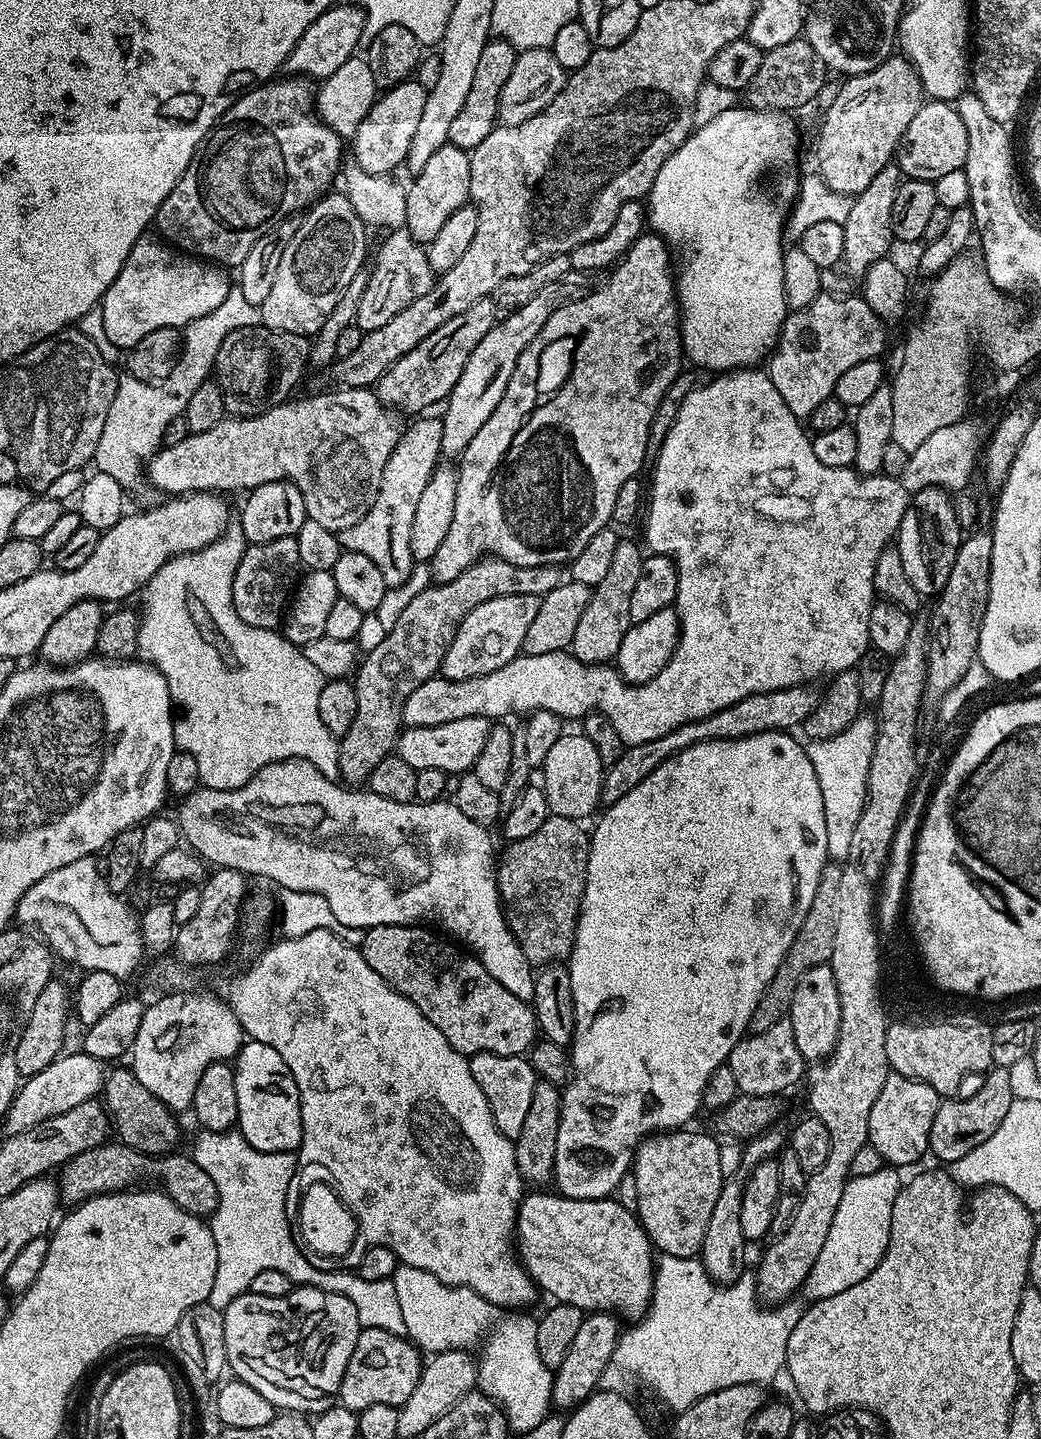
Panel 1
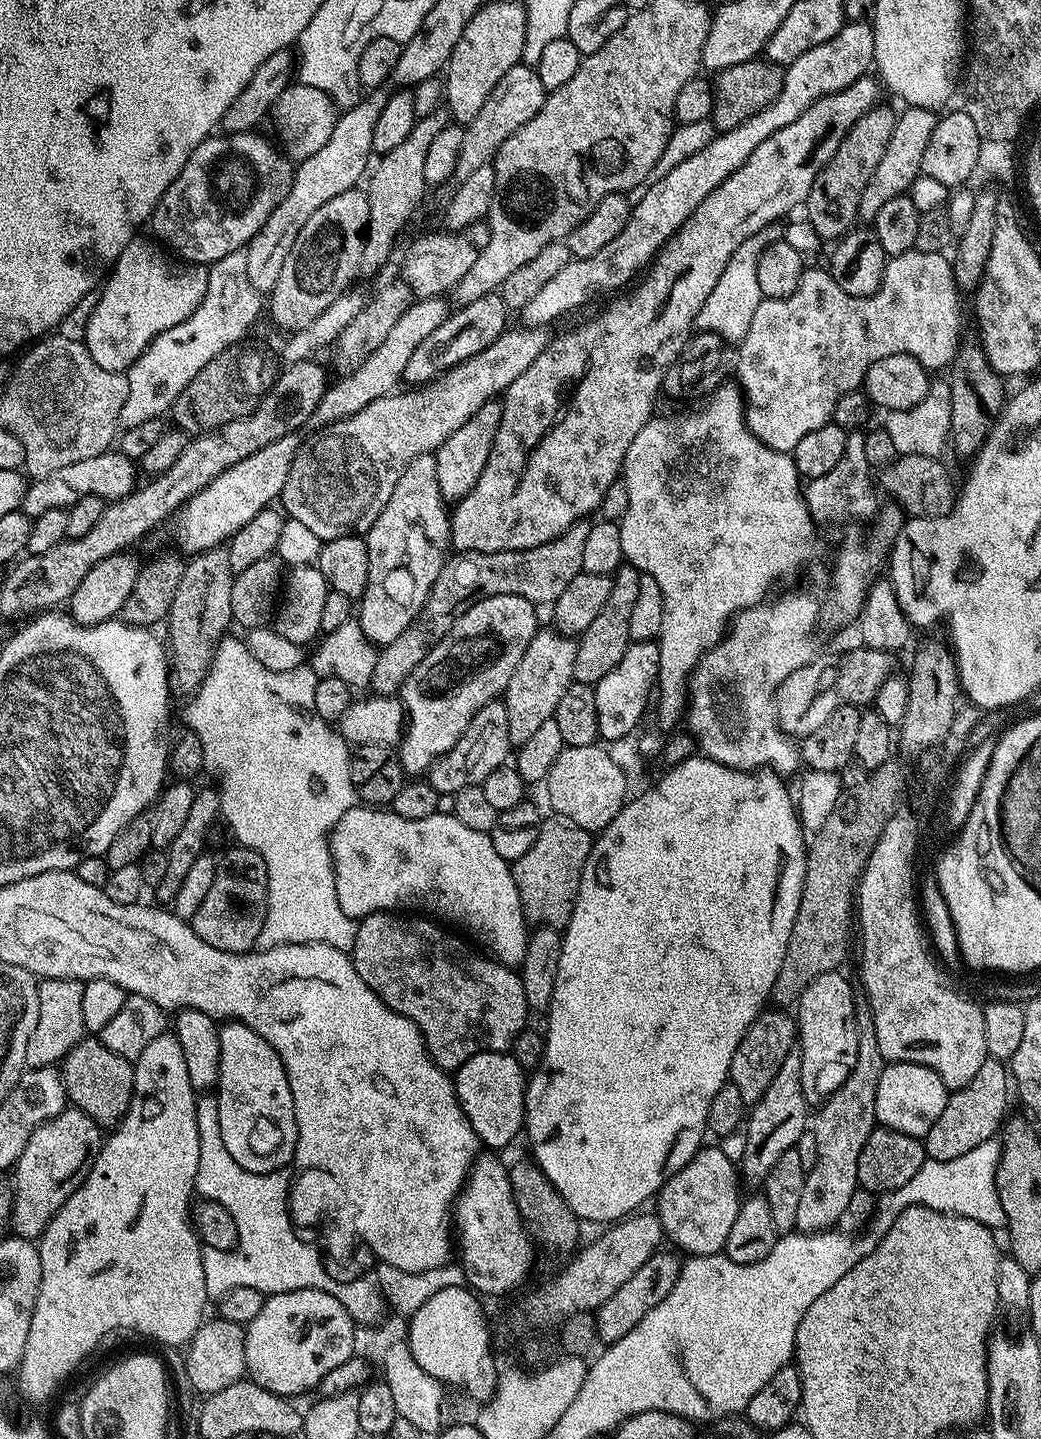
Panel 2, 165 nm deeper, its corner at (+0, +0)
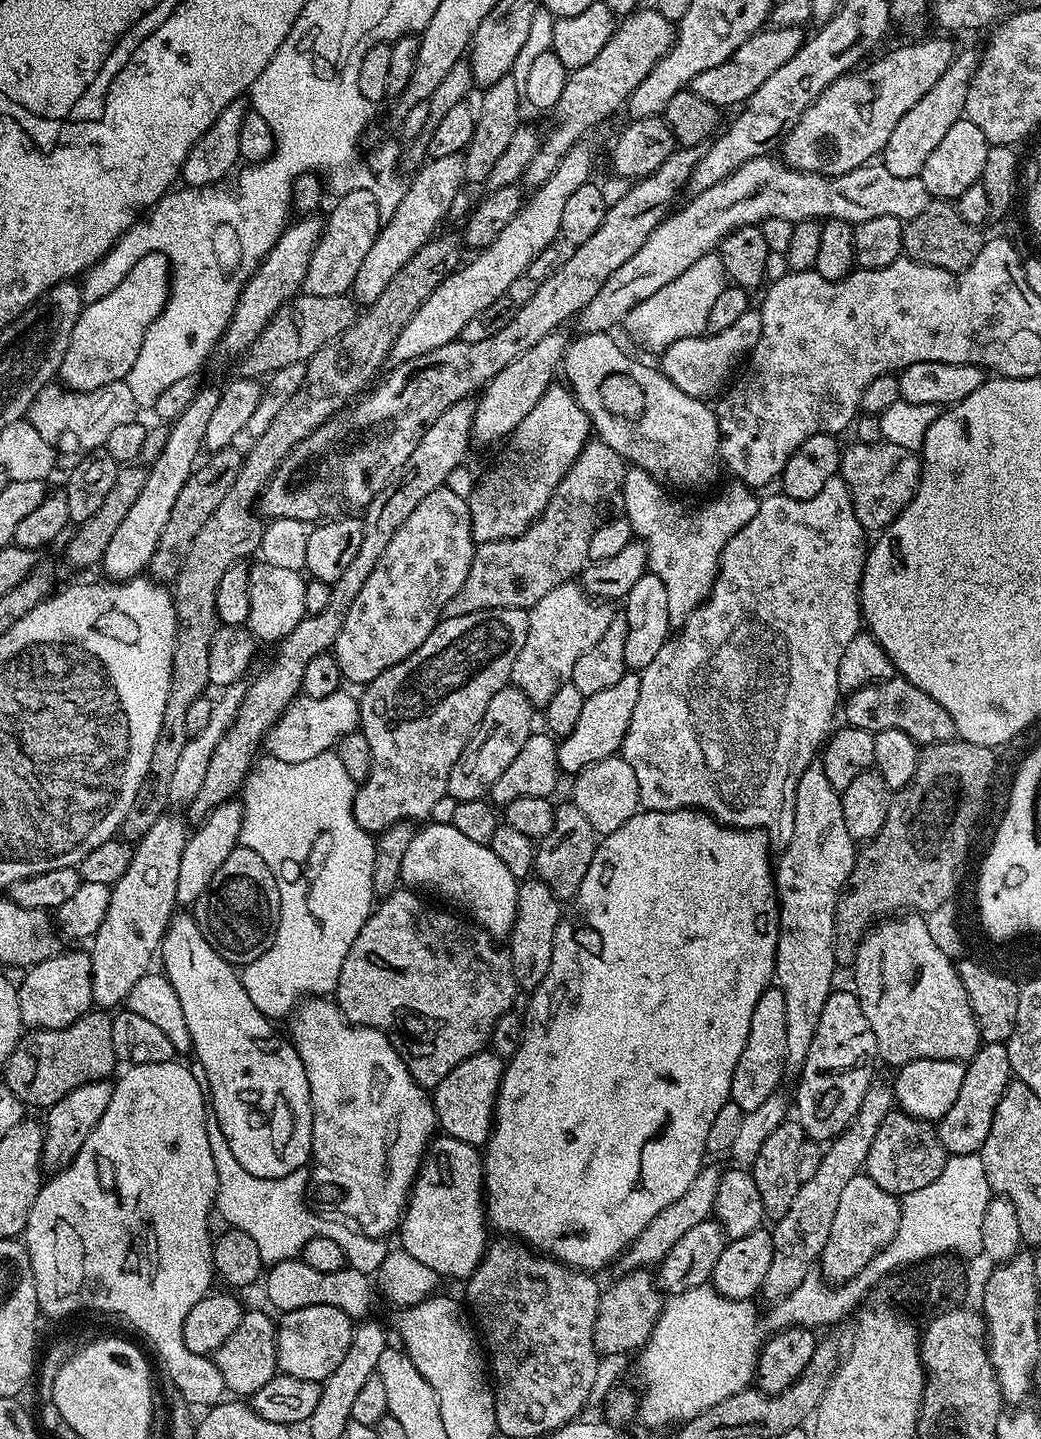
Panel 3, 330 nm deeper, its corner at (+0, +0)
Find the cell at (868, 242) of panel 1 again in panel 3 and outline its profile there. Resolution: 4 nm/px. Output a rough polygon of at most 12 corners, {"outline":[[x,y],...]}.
{"outline":[[980,52],[946,74],[902,114],[882,162],[919,176],[930,150],[964,116]]}

